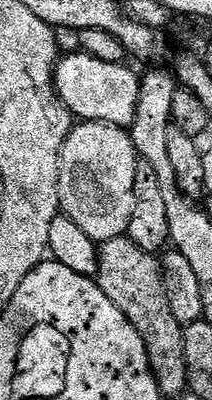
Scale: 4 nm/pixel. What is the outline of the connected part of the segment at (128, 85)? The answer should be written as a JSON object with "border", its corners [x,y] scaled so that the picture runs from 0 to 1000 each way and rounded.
{"border":[[[392,130],[354,133],[307,133],[264,158],[264,228],[321,275],[377,305],[618,318],[651,280],[665,188],[637,185],[585,155],[500,160],[500,150],[443,150],[443,140]]]}

